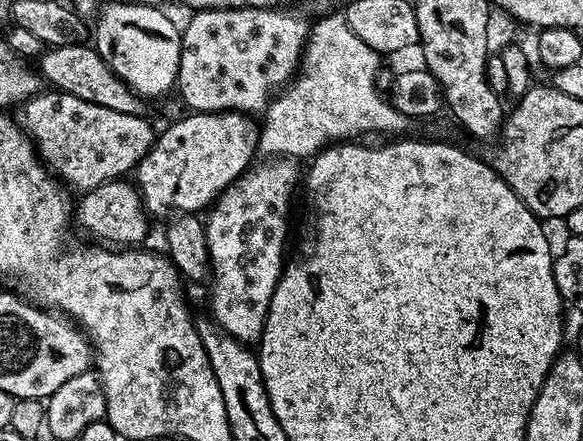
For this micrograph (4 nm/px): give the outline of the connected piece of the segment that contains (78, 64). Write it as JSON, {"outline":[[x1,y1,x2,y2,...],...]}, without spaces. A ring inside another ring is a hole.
{"outline":[[77,44,53,46,38,58,38,73,53,91,78,96,78,100,90,100,90,104,102,104,102,108,114,108,114,112,143,115,145,99,131,90,121,78,102,60,95,45]]}

